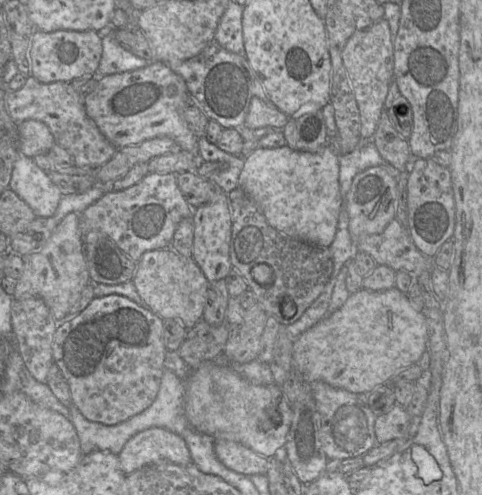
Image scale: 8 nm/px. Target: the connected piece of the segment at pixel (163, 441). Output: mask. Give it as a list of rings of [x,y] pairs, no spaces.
[[[151,427],[131,437],[118,454],[120,468],[128,475],[158,462],[187,465],[192,462],[184,439],[167,429]]]

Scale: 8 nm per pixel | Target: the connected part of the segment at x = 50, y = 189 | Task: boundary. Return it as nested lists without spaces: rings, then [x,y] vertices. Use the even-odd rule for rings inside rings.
[[[19,154],[16,159],[9,188],[32,209],[36,217],[52,217],[62,193],[31,157]]]

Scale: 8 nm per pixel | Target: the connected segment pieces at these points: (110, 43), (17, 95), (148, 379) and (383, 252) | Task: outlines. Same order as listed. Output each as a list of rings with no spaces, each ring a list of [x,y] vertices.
[[[107,25],[97,31],[102,36],[103,52],[97,72],[101,75],[111,75],[144,68],[150,61],[137,57],[121,47],[114,37],[114,26]]]
[[[29,76],[23,87],[6,92],[6,106],[16,124],[29,119],[46,124],[55,143],[72,156],[75,166],[97,169],[114,156],[117,148],[107,140],[87,115],[84,97],[85,95],[80,95],[73,89],[70,82],[41,83],[33,76]]]
[[[109,294],[102,297],[95,296],[84,310],[73,317],[67,317],[59,323],[54,333],[52,351],[53,362],[57,364],[69,385],[72,404],[75,405],[82,415],[90,421],[99,422],[105,425],[115,425],[144,411],[152,404],[158,393],[165,369],[164,359],[167,352],[163,341],[163,319],[123,295]]]
[[[395,218],[380,234],[360,236],[355,240],[357,251],[369,254],[377,265],[411,275],[430,272],[433,260],[423,255],[415,246],[408,229]]]

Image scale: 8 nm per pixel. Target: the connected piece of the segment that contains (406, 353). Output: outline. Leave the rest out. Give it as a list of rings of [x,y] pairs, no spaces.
[[[395,286],[383,291],[371,291],[360,289],[357,292],[350,294],[347,301],[335,312],[325,316],[318,323],[307,329],[305,332],[295,338],[293,343],[293,366],[301,373],[304,381],[311,384],[315,381],[325,382],[332,387],[344,389],[355,394],[369,394],[377,387],[390,383],[395,377],[406,368],[412,365],[418,365],[418,362],[423,353],[428,349],[428,331],[426,320],[422,312],[416,311],[410,305],[407,296],[399,291]]]

